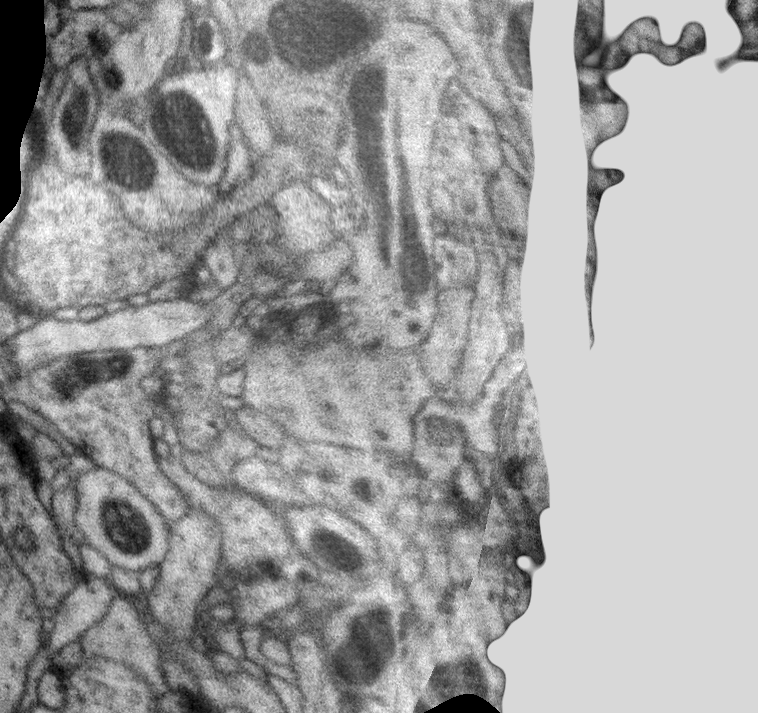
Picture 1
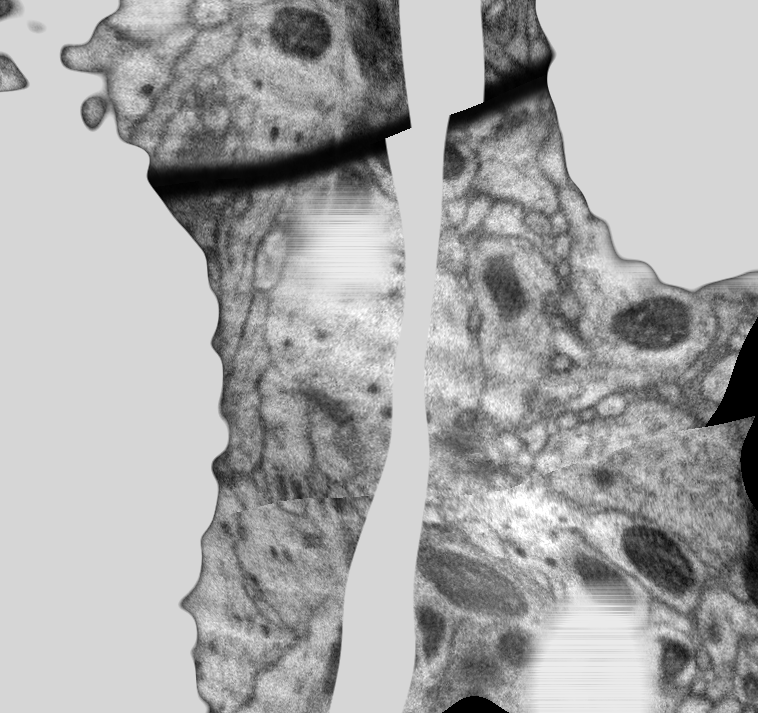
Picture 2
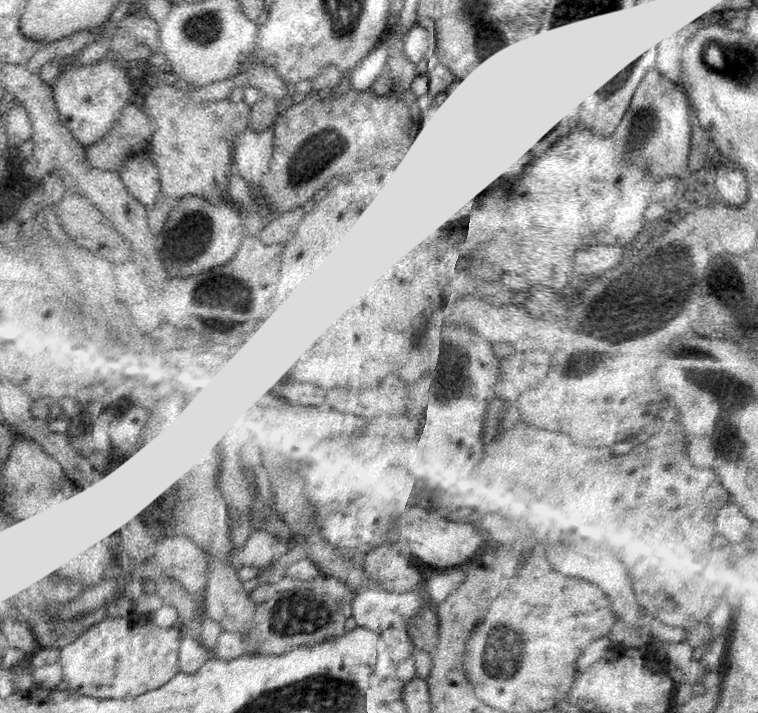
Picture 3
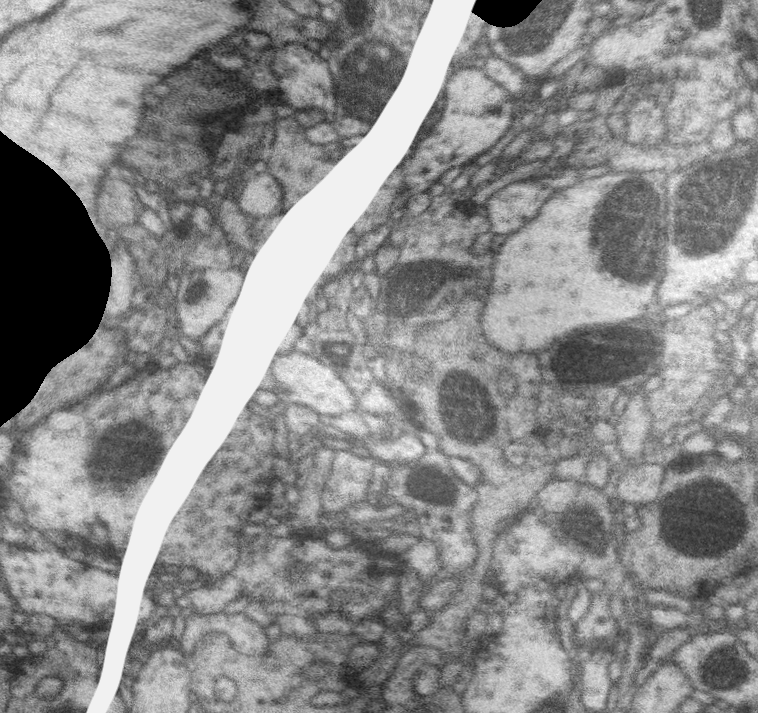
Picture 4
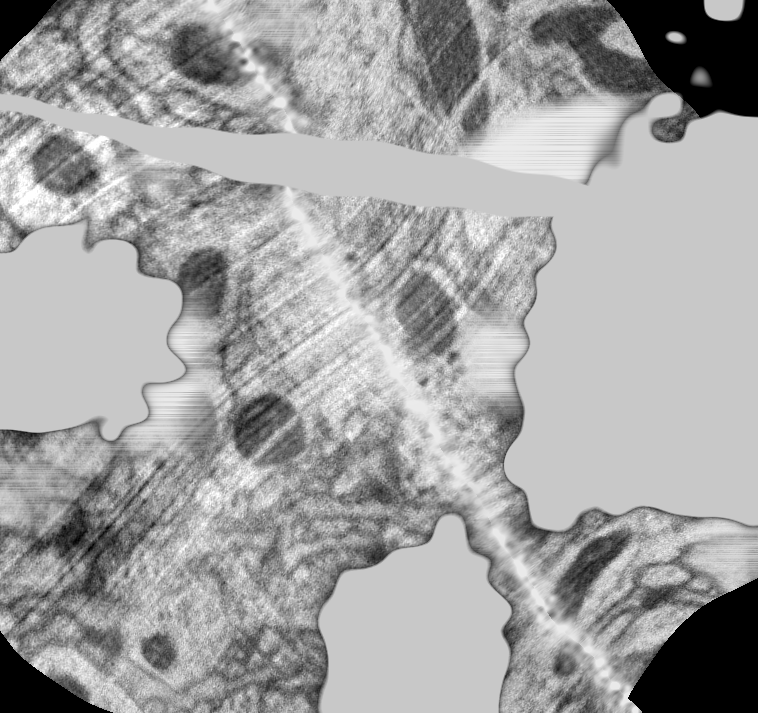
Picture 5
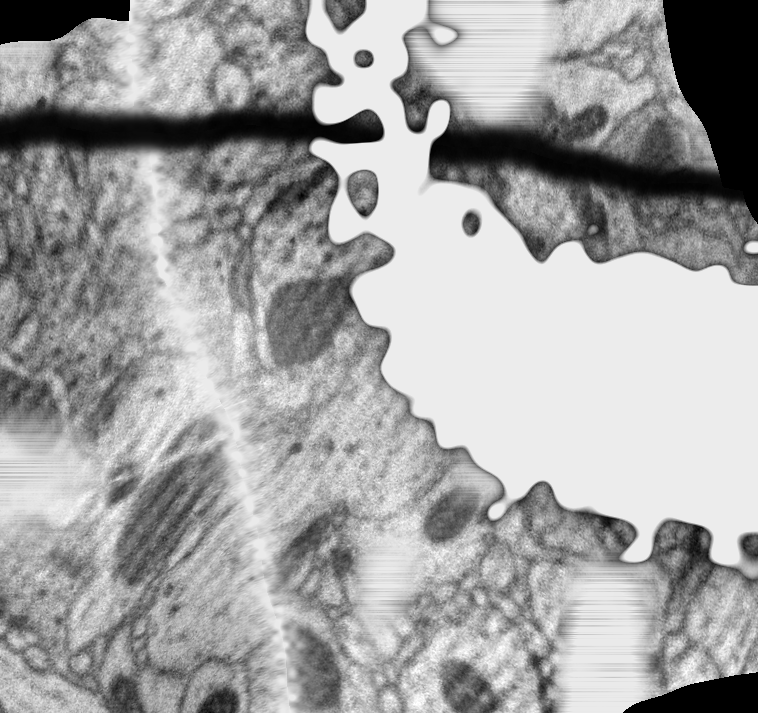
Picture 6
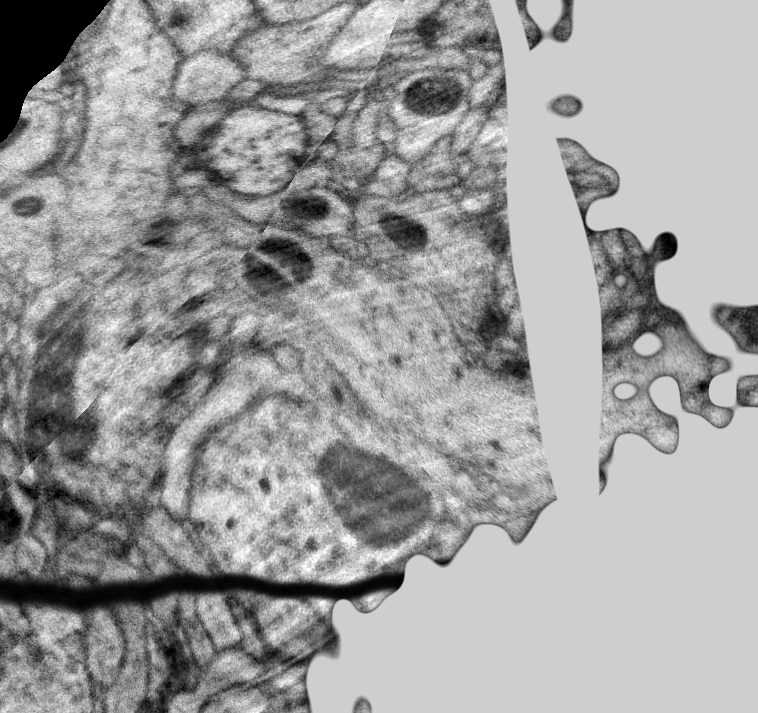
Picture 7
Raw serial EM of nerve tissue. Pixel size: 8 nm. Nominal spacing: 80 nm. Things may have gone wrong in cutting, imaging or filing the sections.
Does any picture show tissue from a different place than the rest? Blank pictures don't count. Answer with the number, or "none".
4

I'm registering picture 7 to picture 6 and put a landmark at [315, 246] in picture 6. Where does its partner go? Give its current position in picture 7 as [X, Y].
[313, 535]

